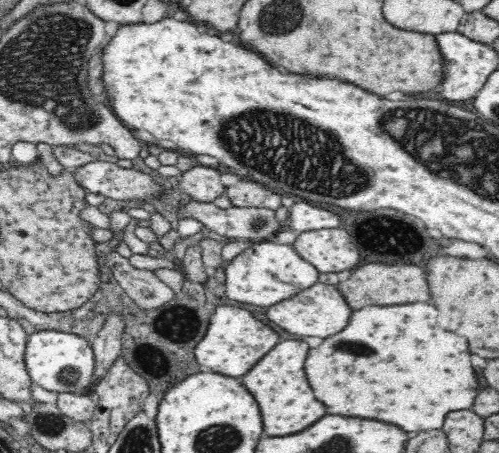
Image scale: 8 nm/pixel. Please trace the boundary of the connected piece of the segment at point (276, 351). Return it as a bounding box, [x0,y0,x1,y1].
[242,341,326,437]

